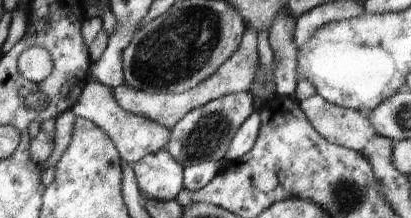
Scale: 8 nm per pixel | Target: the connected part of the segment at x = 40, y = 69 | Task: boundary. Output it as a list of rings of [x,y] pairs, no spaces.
[[[31,46],[21,54],[19,68],[25,78],[41,84],[53,74],[55,59],[45,46]]]

